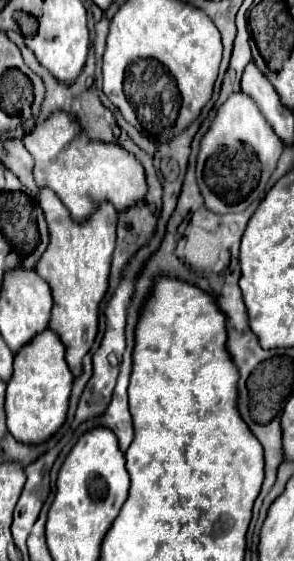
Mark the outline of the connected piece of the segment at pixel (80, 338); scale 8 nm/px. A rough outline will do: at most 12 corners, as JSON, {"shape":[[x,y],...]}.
{"shape":[[40,189],[50,245],[50,329],[74,377],[98,335],[116,247],[116,209],[74,223]]}

